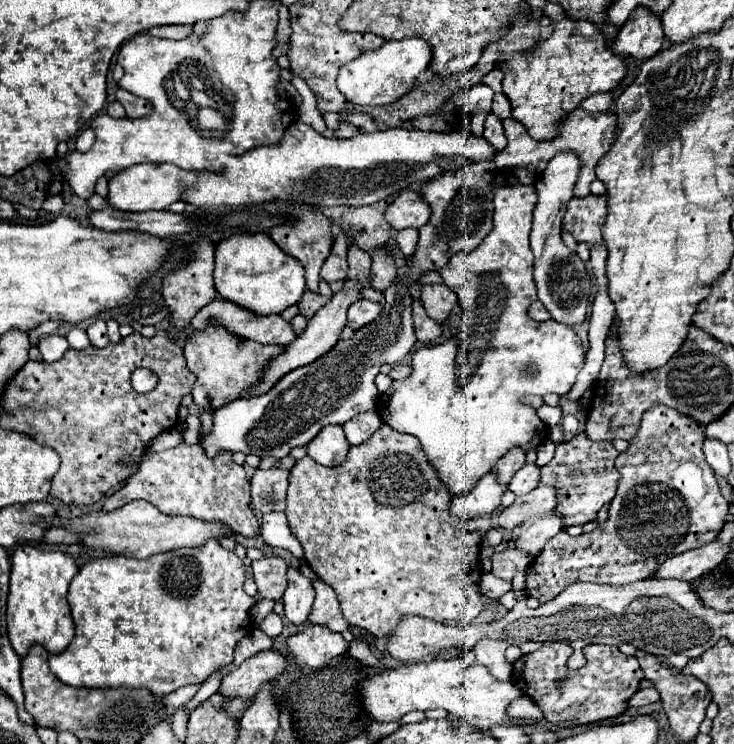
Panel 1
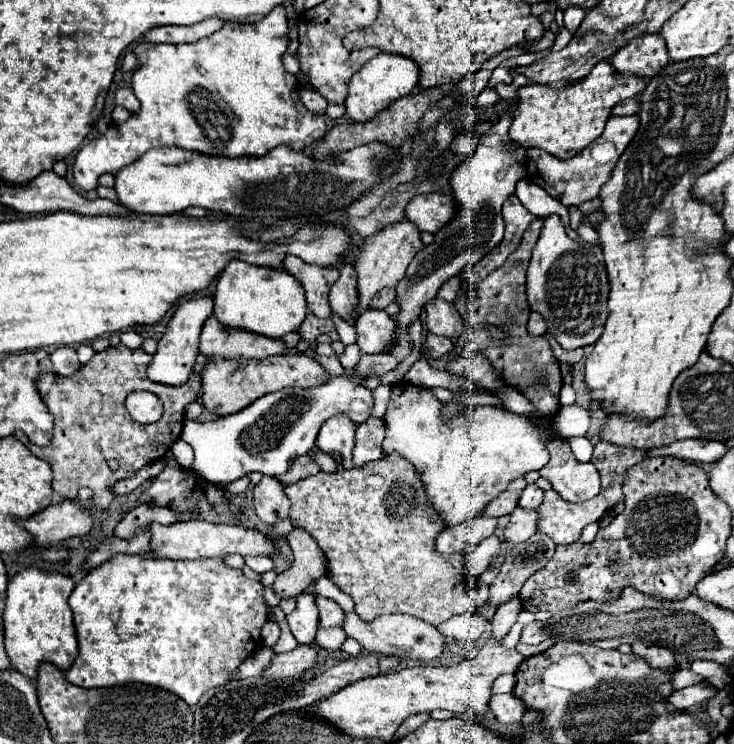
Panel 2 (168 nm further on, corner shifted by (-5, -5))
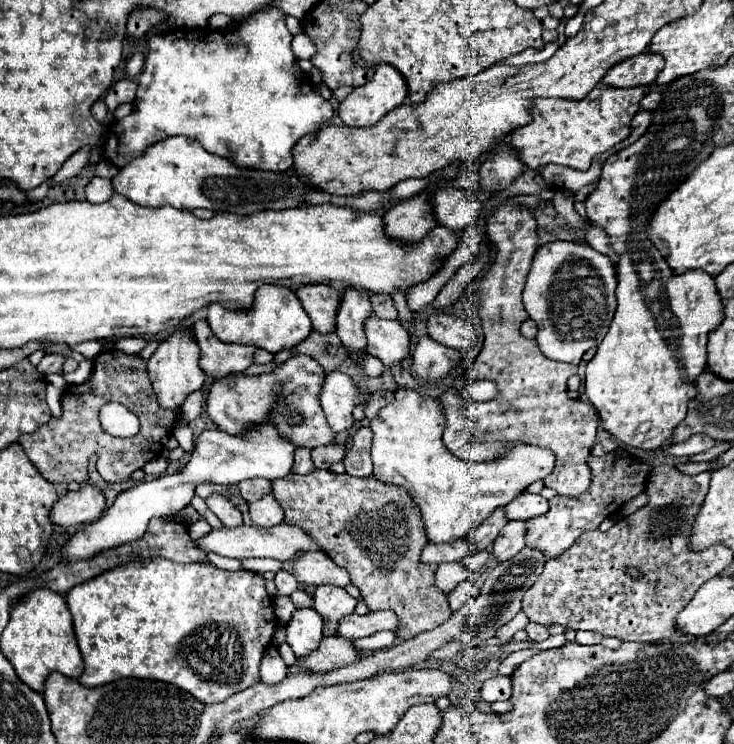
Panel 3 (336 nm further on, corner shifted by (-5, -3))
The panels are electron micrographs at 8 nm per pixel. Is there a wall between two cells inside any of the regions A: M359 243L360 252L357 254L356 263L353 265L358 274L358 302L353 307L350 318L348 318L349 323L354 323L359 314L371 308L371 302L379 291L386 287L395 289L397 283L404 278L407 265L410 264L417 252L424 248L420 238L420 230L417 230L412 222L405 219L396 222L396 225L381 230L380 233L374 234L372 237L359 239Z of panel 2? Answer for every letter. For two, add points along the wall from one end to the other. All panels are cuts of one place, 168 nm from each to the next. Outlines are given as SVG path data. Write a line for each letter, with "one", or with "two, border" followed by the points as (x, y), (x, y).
A: one

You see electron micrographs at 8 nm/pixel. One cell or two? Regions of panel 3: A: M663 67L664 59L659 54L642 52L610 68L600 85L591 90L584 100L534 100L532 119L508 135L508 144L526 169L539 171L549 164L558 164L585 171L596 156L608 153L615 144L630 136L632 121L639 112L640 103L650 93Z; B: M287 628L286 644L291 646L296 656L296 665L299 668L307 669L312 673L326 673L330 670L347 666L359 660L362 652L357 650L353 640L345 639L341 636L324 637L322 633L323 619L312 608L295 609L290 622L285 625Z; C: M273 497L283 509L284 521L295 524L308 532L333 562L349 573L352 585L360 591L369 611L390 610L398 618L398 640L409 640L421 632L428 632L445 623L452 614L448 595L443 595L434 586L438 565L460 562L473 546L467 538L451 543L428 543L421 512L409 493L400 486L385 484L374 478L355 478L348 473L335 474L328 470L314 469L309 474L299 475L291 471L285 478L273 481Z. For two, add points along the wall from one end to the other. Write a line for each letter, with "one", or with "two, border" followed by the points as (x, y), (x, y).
A: two, border (600, 85), (611, 87), (646, 85), (650, 87)
B: two, border (324, 637), (316, 649), (304, 658), (296, 659)
C: two, border (428, 543), (420, 551), (419, 559), (425, 563), (438, 564)

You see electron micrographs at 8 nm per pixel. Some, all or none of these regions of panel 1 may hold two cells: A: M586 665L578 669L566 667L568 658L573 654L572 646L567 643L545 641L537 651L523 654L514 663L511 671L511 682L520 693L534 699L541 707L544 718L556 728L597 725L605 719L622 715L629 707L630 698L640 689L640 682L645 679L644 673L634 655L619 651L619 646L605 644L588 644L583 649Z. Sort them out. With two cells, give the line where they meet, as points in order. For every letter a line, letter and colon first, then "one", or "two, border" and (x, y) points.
A: one

